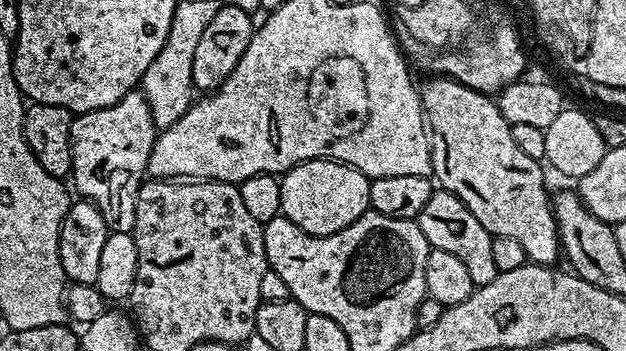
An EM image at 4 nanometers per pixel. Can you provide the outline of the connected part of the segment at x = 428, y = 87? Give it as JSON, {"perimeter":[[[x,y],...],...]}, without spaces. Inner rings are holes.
{"perimeter":[[[429,77],[419,87],[421,111],[429,133],[432,178],[450,191],[492,236],[519,241],[526,260],[553,265],[562,254],[551,191],[545,188],[542,164],[527,157],[511,137],[511,125],[488,94],[453,78]]]}

